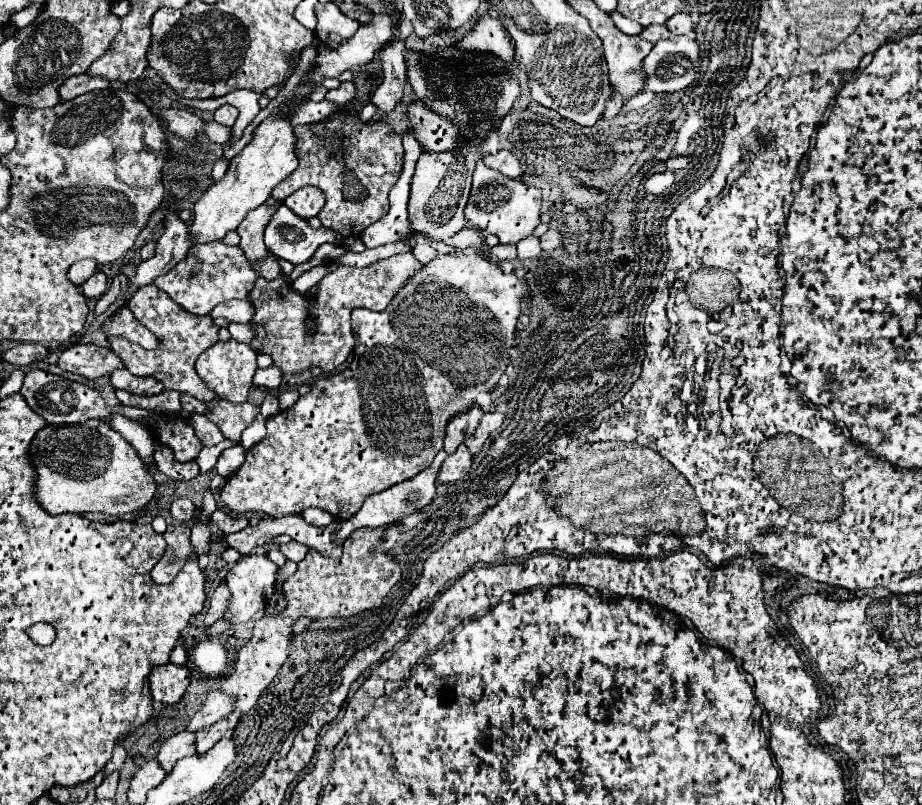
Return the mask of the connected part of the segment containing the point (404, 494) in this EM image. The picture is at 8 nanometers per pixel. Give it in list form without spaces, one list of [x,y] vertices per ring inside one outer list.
[[[441,449],[438,455],[434,457],[432,465],[428,469],[424,469],[422,473],[418,473],[416,477],[412,477],[412,479],[408,479],[408,481],[404,481],[400,485],[394,485],[394,487],[390,487],[386,491],[380,491],[380,493],[368,497],[364,501],[364,505],[360,507],[360,511],[352,515],[352,519],[340,521],[340,533],[336,533],[336,541],[344,541],[354,529],[360,529],[360,527],[386,527],[386,525],[392,525],[394,521],[398,521],[398,517],[404,515],[404,513],[416,513],[416,511],[424,509],[432,501],[432,497],[436,493],[434,481],[436,481],[440,465],[443,464],[447,456],[448,454],[444,449]]]

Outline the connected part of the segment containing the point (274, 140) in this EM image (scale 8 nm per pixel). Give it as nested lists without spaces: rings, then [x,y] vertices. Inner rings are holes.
[[[284,115],[266,117],[256,129],[252,141],[230,161],[230,167],[222,181],[214,183],[194,205],[194,219],[190,229],[190,241],[194,245],[206,241],[222,241],[226,233],[234,231],[244,217],[262,205],[270,191],[288,177],[296,167],[298,159],[294,155],[294,131],[292,125],[284,119]]]

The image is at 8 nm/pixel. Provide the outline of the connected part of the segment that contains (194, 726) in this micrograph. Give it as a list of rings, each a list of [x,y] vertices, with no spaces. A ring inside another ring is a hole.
[[[214,691],[212,697],[208,697],[204,701],[204,705],[192,715],[190,723],[188,723],[188,731],[198,731],[202,727],[208,727],[224,717],[228,717],[232,713],[232,697],[228,697],[226,693],[220,693],[220,691]]]

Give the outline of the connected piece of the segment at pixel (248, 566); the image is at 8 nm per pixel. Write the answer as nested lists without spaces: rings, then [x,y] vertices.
[[[252,553],[252,555],[244,555],[240,561],[236,561],[236,565],[226,573],[226,579],[224,579],[232,597],[228,601],[228,609],[224,611],[222,619],[228,621],[230,625],[246,623],[258,611],[262,611],[266,607],[266,601],[274,593],[274,581],[276,581],[274,577],[276,577],[276,565],[266,555]]]

